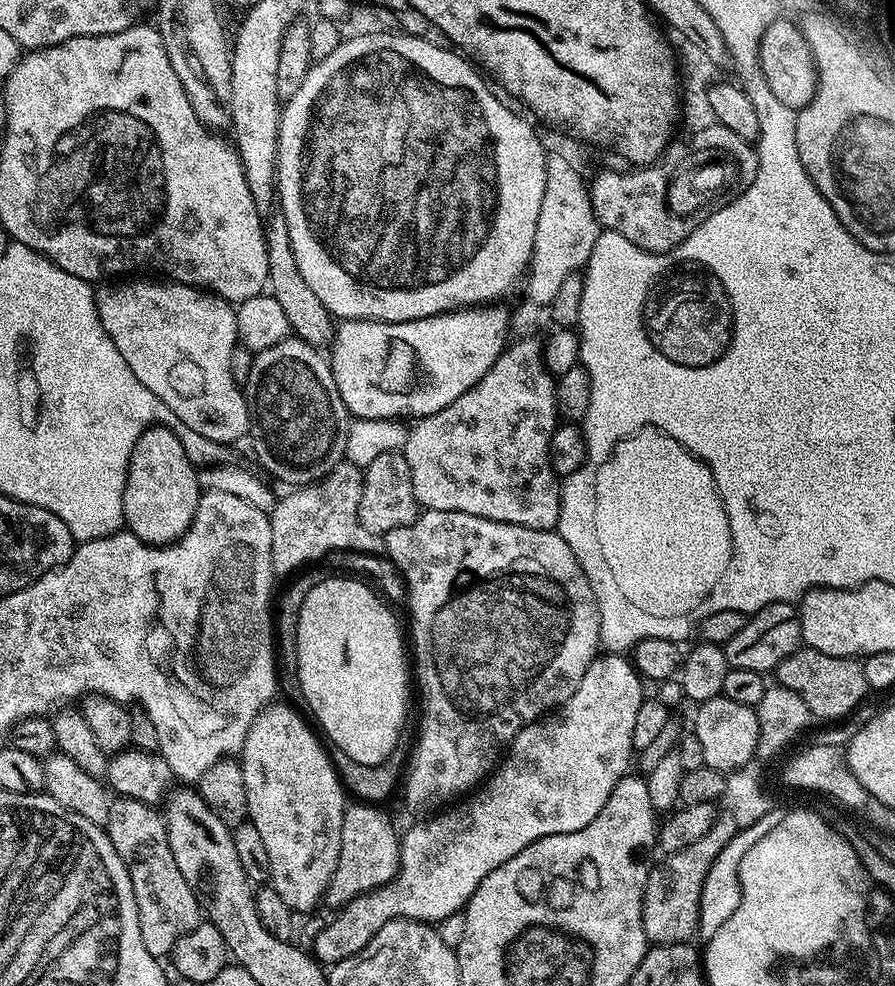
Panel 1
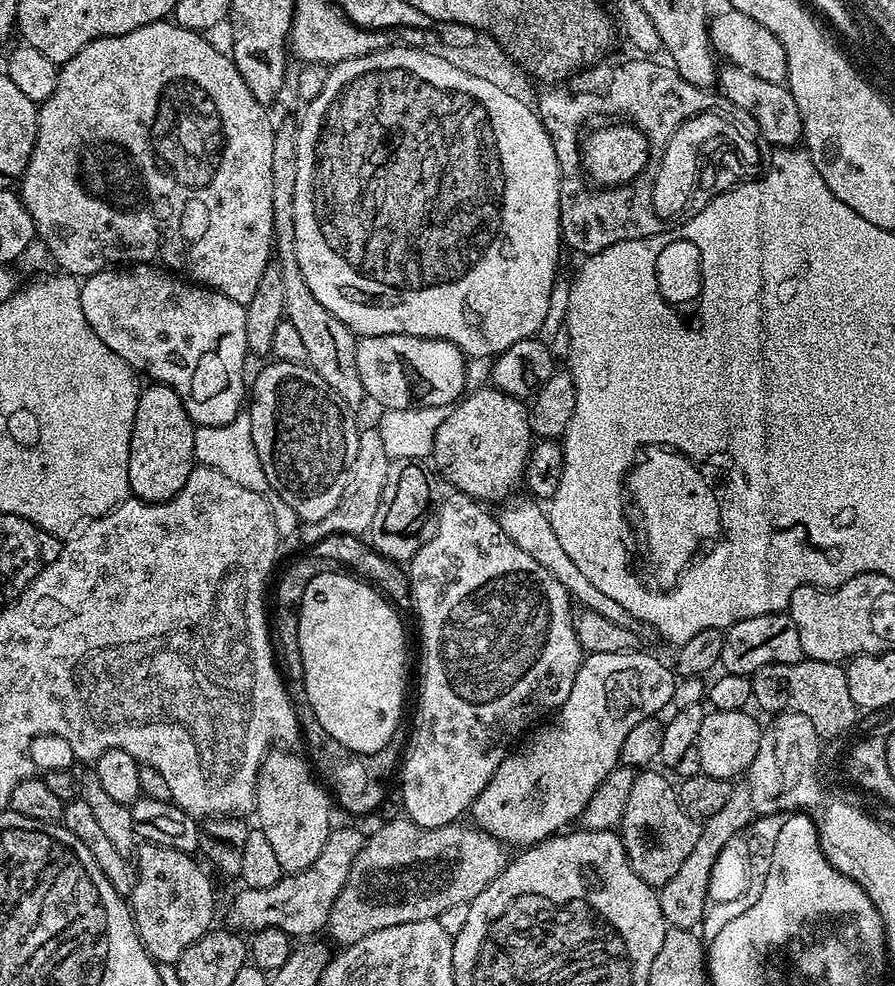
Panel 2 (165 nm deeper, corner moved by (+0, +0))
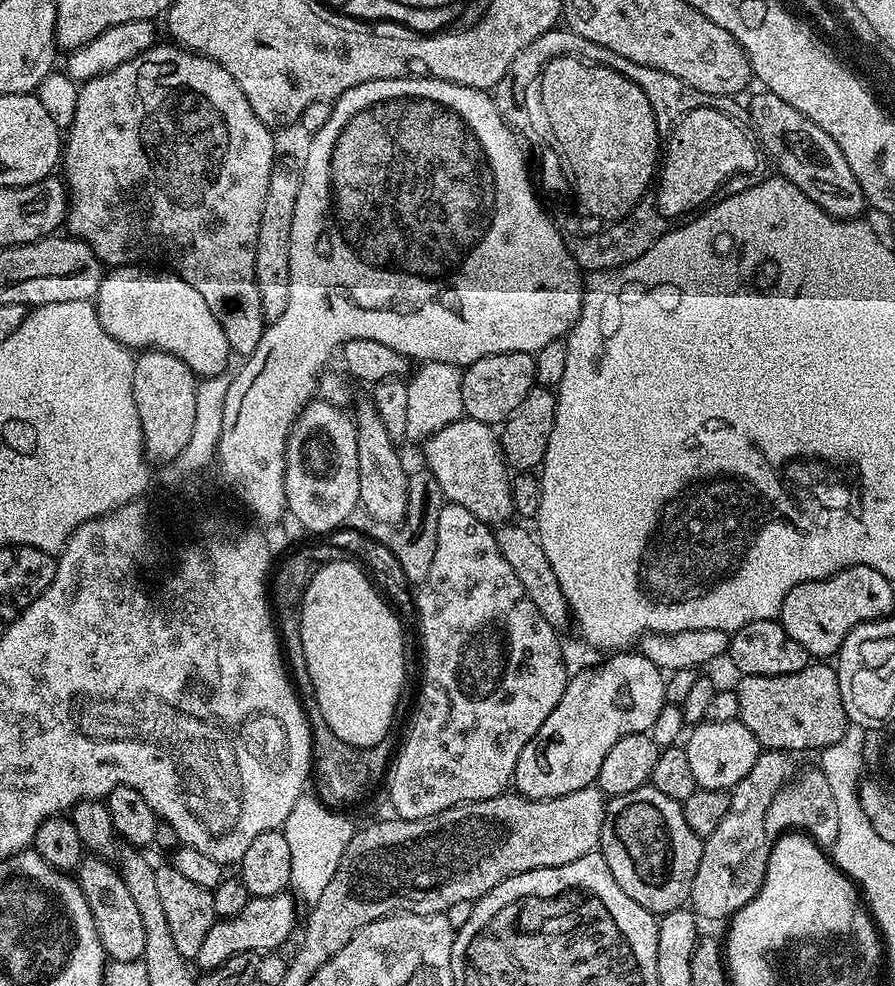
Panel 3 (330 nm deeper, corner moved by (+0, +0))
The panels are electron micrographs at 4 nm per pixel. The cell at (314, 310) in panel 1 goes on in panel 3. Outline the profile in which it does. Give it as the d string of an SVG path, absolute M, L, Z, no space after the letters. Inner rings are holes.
M365 398L355 405L354 423L358 442L358 486L360 487L361 509L365 508L380 524L396 526L403 521L408 509L409 473L404 473L404 464L396 453L397 443L391 440L386 428L380 421L378 410L371 399Z

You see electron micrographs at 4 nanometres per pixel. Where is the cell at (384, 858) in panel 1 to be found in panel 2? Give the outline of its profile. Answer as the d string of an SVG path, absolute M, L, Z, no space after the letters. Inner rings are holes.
M333 827L326 838L326 846L322 846L322 854L318 854L318 858L314 858L314 862L306 871L281 875L280 880L274 882L274 886L266 886L265 888L241 887L239 889L240 893L233 898L232 905L228 908L229 922L227 921L227 923L233 929L244 934L251 934L263 928L277 928L293 938L299 938L299 936L304 936L300 938L312 938L315 937L312 936L315 932L323 933L328 923L330 910L350 874L350 866L364 842L365 837L363 835L359 836L352 828Z

